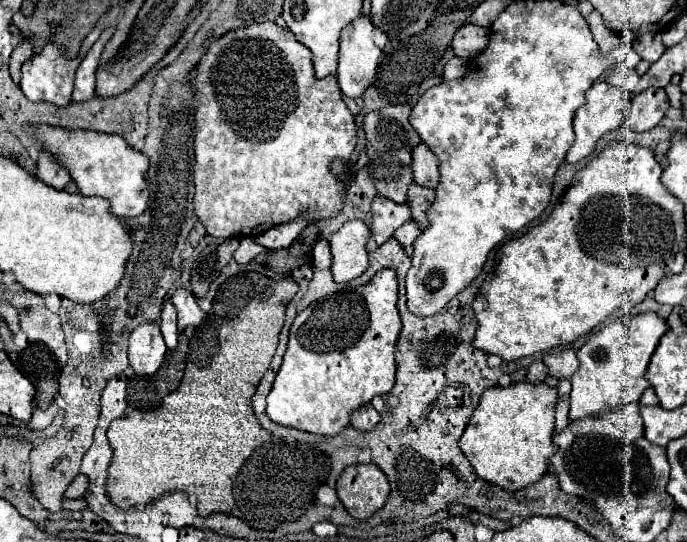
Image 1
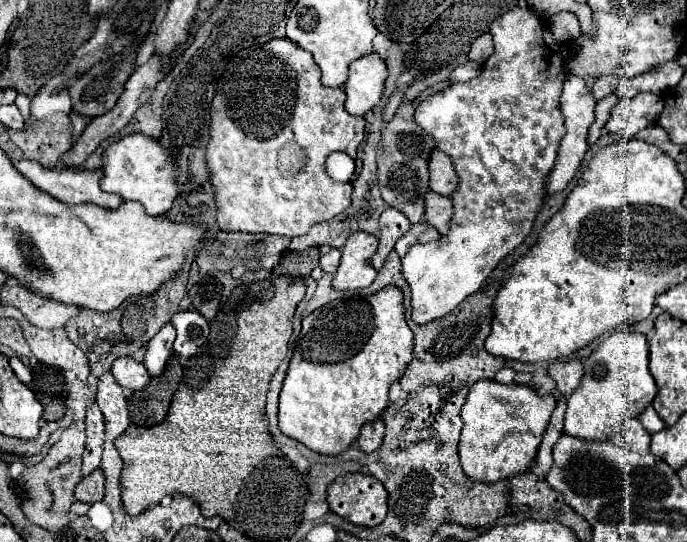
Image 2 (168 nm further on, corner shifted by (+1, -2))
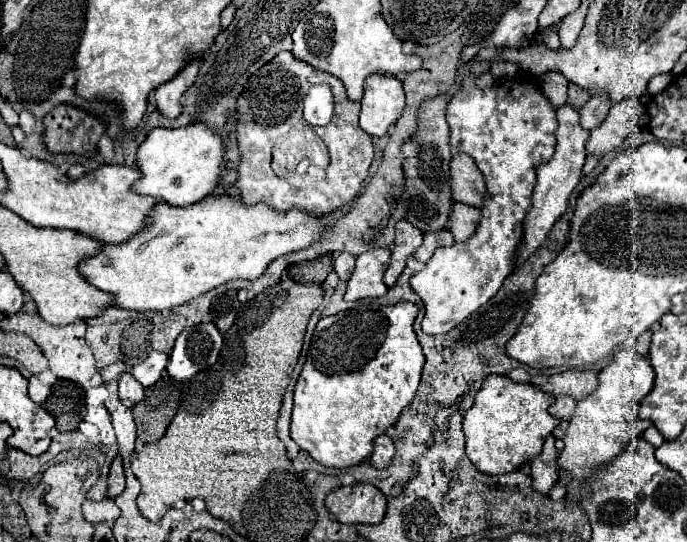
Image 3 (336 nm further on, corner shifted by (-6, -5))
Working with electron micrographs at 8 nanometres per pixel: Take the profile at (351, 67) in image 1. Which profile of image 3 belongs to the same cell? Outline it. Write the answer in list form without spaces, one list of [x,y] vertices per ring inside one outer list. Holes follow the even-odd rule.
[[[370,76],[364,82],[360,128],[370,136],[384,136],[404,110],[402,82],[392,76]]]

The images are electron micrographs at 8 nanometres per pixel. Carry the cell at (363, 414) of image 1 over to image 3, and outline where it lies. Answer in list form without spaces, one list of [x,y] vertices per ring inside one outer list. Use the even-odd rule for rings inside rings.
[[[386,434],[378,436],[376,442],[374,442],[374,452],[370,456],[370,462],[376,468],[386,468],[386,466],[390,466],[392,458],[394,458],[394,444],[392,444],[392,440]]]

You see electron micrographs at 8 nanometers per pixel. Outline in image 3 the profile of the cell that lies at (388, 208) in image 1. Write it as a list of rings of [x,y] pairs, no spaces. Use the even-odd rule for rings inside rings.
[[[400,220],[396,224],[396,242],[392,248],[392,258],[388,270],[384,272],[384,282],[388,288],[394,286],[398,276],[406,268],[406,260],[422,246],[422,236],[424,234],[418,228],[414,228],[408,220]]]

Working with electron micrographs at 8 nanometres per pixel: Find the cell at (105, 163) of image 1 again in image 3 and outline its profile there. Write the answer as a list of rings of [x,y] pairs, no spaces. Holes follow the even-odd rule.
[[[202,122],[186,128],[154,128],[138,148],[138,170],[142,178],[134,182],[138,194],[162,198],[172,206],[188,206],[210,196],[222,180],[224,148],[220,134]]]

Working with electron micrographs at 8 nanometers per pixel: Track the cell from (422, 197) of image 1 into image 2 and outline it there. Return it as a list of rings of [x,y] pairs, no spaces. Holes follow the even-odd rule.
[[[427,191],[425,193],[425,221],[435,227],[439,233],[447,233],[447,225],[451,219],[451,199],[439,193]]]

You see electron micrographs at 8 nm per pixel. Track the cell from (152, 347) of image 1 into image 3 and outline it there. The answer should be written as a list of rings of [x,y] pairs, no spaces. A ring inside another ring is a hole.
[[[124,372],[118,380],[118,396],[120,396],[122,404],[134,406],[144,398],[144,388],[138,386],[138,382],[132,378],[130,372]]]

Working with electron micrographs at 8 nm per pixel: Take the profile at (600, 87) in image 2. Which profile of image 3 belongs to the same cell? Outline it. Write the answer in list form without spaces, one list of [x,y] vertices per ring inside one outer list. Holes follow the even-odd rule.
[[[592,96],[586,104],[580,106],[580,124],[584,130],[596,128],[608,114],[610,110],[610,100],[606,96]]]

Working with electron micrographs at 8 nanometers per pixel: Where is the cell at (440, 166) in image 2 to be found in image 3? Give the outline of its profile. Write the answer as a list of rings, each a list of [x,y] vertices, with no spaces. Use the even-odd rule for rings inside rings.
[[[456,154],[450,162],[450,174],[452,174],[452,194],[456,202],[482,208],[486,182],[478,166],[468,154]]]

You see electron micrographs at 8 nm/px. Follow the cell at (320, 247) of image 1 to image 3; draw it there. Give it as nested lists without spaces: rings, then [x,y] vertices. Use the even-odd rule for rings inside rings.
[[[342,252],[342,254],[334,256],[334,272],[340,276],[342,282],[346,282],[350,278],[354,266],[356,266],[356,256],[352,256],[348,252]]]

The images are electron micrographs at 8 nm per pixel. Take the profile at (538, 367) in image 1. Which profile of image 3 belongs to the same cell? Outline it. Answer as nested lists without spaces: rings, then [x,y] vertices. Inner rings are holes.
[[[562,396],[562,398],[556,398],[556,402],[552,406],[552,414],[560,420],[570,420],[574,414],[574,408],[576,408],[576,400]]]

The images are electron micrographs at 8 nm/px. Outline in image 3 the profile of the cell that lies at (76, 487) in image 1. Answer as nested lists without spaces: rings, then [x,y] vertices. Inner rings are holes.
[[[116,456],[112,466],[110,466],[110,476],[108,476],[108,496],[116,498],[124,492],[124,470],[122,470],[122,458]]]

